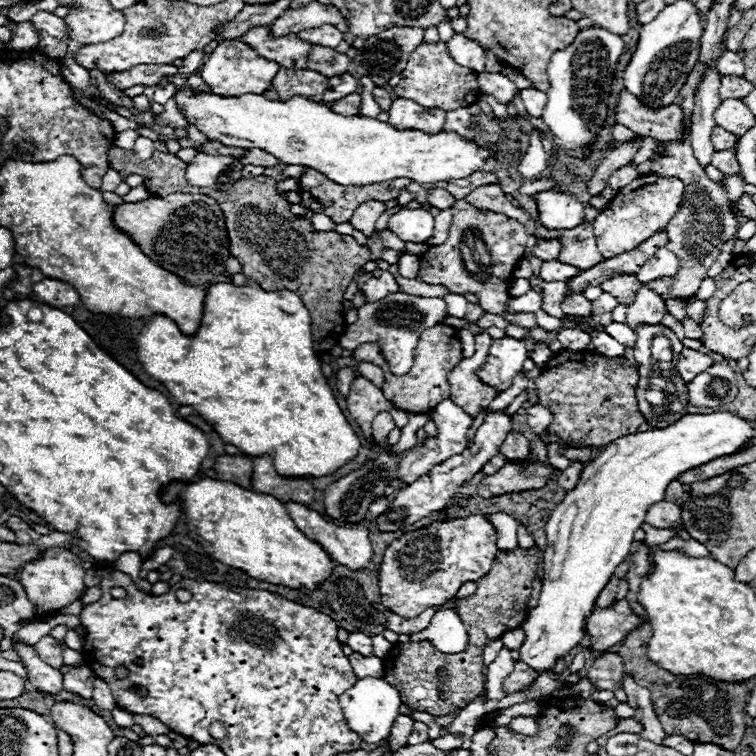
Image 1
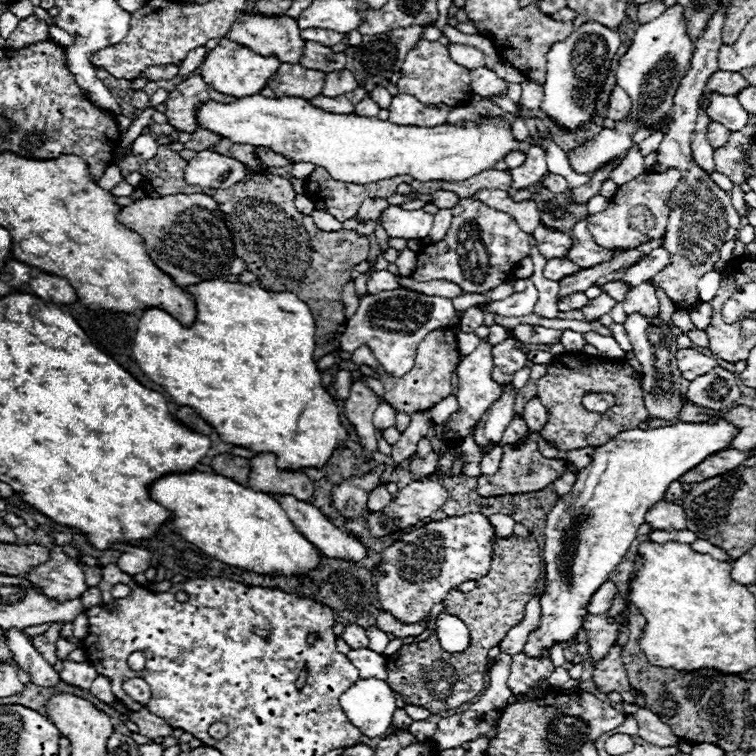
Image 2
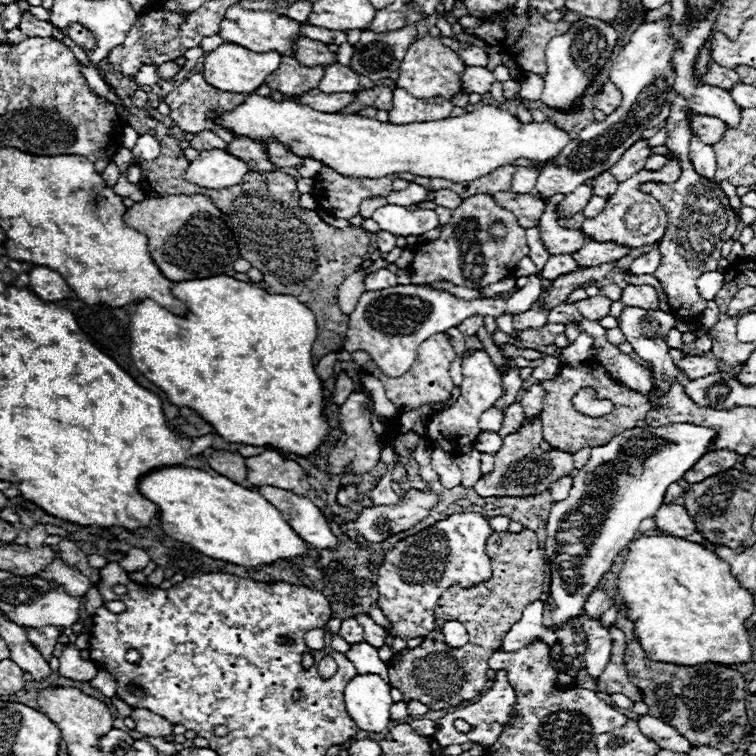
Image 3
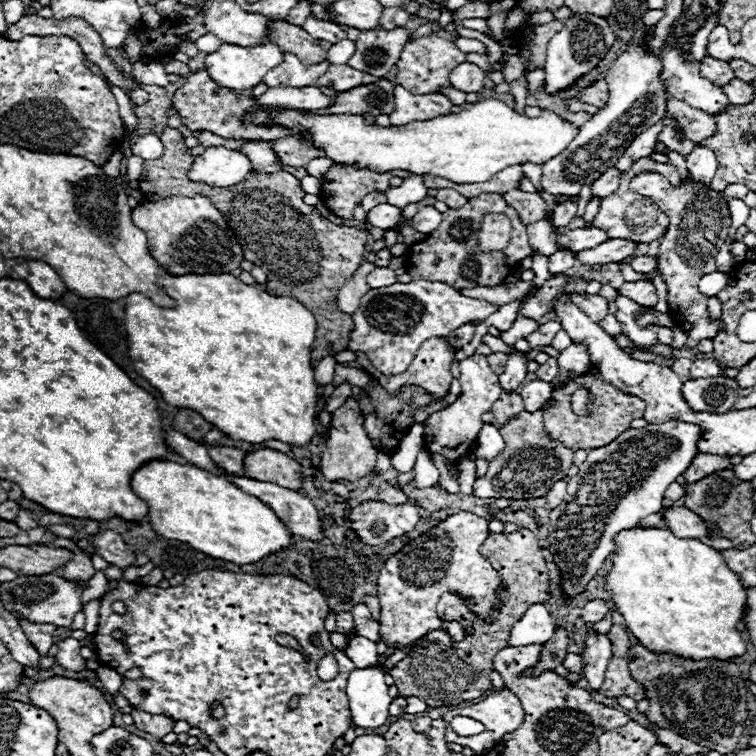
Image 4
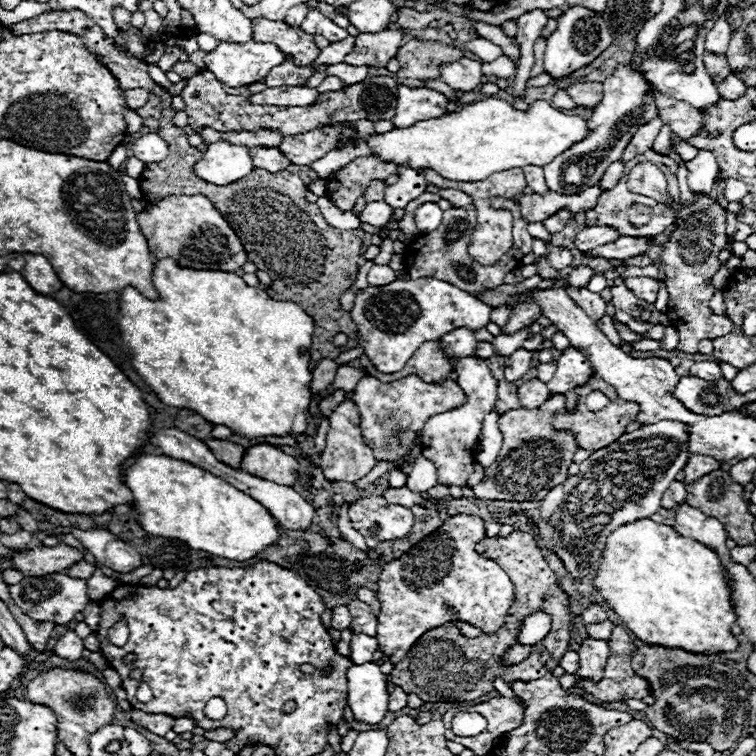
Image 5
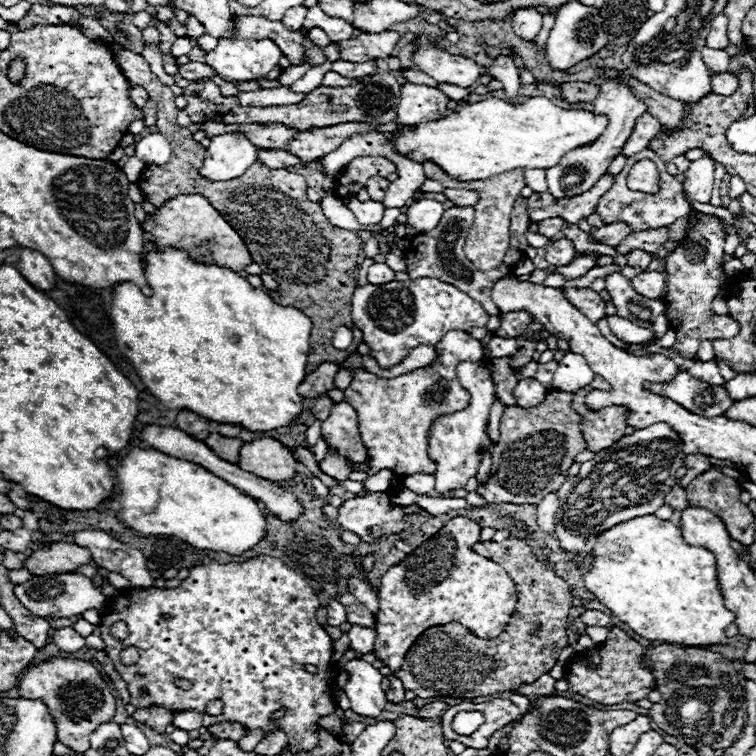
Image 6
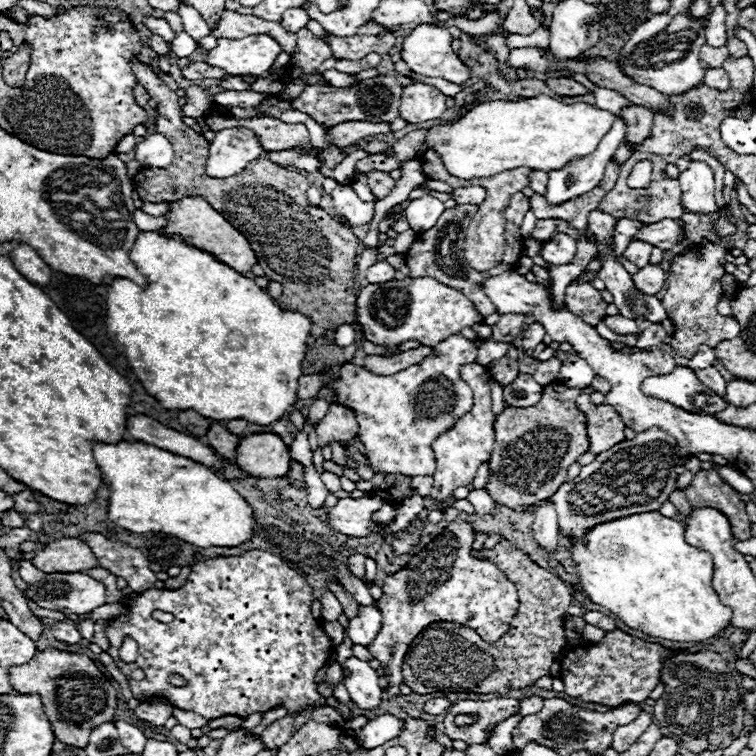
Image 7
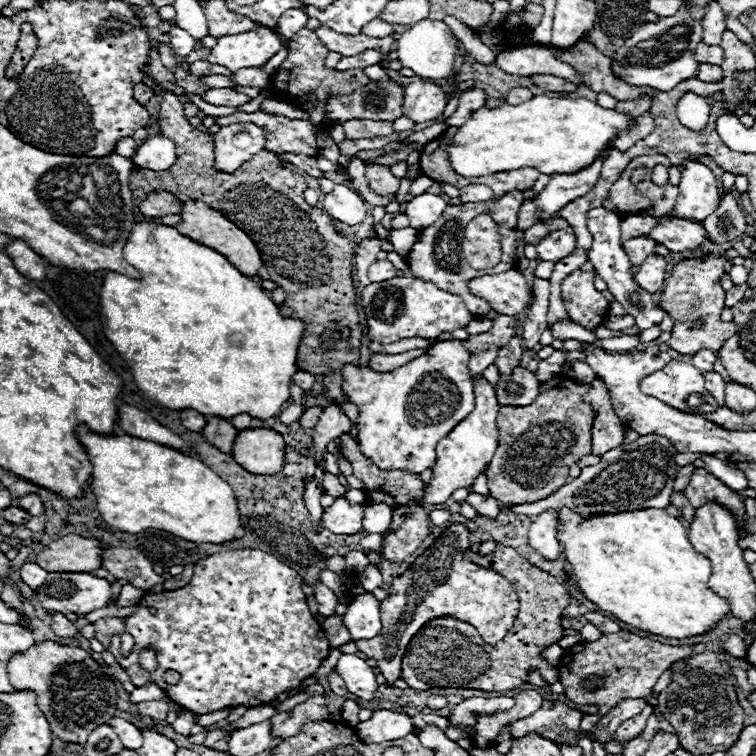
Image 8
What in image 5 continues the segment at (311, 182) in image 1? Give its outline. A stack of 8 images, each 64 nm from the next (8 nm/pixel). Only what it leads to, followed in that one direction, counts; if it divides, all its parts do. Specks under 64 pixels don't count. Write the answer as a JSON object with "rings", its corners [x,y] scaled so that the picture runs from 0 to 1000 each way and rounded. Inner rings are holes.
{"rings":[[[489,206],[471,209],[434,235],[431,259],[444,275],[450,275],[452,280],[463,280],[471,265],[481,259],[492,238],[511,238],[524,228],[526,225],[521,225],[521,217],[508,217]]]}

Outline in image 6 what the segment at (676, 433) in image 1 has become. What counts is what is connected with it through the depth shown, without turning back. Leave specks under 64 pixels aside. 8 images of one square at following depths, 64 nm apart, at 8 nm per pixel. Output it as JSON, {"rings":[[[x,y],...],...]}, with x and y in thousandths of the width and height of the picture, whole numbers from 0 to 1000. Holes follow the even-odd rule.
{"rings":[[[881,558],[841,569],[807,593],[788,598],[783,608],[767,614],[765,630],[751,632],[738,648],[743,664],[733,690],[738,722],[772,754],[788,709],[825,688],[865,680],[878,667],[878,656],[897,638],[894,622],[905,616],[905,606],[902,582]]]}

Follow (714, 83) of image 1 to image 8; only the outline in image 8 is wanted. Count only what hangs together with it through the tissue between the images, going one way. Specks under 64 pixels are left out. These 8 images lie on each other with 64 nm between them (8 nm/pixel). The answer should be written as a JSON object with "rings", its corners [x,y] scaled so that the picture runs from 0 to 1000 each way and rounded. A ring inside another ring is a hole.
{"rings":[[[910,214],[899,235],[899,259],[894,265],[897,288],[931,291],[947,278],[951,257],[943,228],[926,214]]]}

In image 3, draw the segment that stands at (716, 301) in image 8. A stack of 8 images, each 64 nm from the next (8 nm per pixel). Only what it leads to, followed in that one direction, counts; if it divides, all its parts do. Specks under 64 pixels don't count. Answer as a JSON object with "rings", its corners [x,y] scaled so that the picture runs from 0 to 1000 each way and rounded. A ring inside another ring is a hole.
{"rings":[[[894,127],[889,132],[889,146],[881,159],[884,185],[881,196],[892,201],[892,206],[899,212],[902,233],[894,243],[849,243],[852,254],[860,254],[884,280],[884,299],[881,310],[873,317],[873,333],[876,333],[876,352],[865,360],[865,365],[873,370],[878,386],[884,389],[884,399],[889,405],[889,413],[894,421],[921,421],[934,407],[934,397],[926,394],[921,384],[921,370],[939,357],[950,354],[952,331],[960,317],[966,317],[976,302],[976,288],[971,278],[966,275],[966,265],[960,257],[937,235],[923,233],[910,204],[913,204],[913,188],[915,169],[913,169],[913,140],[902,127]]]}

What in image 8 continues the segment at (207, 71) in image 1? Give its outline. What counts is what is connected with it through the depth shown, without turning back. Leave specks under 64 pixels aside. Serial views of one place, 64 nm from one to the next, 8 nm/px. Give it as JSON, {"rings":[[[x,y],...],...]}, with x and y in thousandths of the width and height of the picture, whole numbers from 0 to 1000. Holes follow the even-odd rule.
{"rings":[[[344,37],[288,50],[288,58],[278,66],[275,82],[291,85],[304,95],[315,95],[320,90],[347,90],[370,63],[370,50],[357,37]]]}

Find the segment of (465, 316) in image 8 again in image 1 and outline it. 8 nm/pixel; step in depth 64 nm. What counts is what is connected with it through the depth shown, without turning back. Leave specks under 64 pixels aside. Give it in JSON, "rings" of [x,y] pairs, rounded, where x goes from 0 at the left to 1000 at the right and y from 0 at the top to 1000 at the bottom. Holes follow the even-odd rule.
{"rings":[[[701,384],[693,392],[675,394],[672,407],[675,407],[675,413],[712,413],[717,407],[717,394],[714,394],[714,389]],[[524,386],[519,392],[511,392],[508,397],[481,402],[474,410],[474,423],[466,431],[458,431],[458,437],[450,442],[447,455],[452,460],[471,463],[481,452],[503,452],[511,479],[516,484],[516,492],[524,497],[532,497],[545,487],[548,458],[550,458],[550,450],[556,447],[556,439],[561,434],[571,434],[571,429],[582,429],[590,418],[593,413],[585,394],[558,394],[558,392]]]}

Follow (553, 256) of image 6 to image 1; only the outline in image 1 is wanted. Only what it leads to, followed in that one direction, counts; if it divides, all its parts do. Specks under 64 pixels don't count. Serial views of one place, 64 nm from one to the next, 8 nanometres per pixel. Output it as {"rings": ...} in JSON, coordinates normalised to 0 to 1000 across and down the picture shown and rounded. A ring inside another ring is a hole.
{"rings":[[[725,344],[725,347],[717,347],[714,352],[714,360],[712,365],[722,373],[738,373],[738,370],[754,370],[765,362],[767,357],[762,352],[754,352],[754,349],[743,349],[738,344]]]}

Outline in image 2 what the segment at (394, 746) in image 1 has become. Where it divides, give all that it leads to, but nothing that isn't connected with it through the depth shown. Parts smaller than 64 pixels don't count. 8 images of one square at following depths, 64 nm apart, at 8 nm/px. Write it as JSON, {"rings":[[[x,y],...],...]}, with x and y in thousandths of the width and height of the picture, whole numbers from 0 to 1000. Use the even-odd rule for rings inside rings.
{"rings":[[[526,937],[526,939],[524,939],[524,947],[521,947],[521,952],[519,952],[519,963],[521,963],[521,966],[540,966],[542,958],[545,958],[545,952],[542,952],[542,947],[534,942],[534,937]]]}

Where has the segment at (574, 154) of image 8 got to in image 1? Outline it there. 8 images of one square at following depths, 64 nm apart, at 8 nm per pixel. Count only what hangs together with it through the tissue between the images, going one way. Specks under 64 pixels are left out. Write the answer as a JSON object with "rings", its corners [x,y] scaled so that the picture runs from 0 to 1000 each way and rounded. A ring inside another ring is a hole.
{"rings":[[[235,114],[233,116],[233,138],[235,138],[235,146],[243,151],[243,156],[249,159],[249,164],[259,167],[275,185],[283,185],[283,188],[291,188],[291,190],[299,190],[299,193],[312,193],[312,196],[344,196],[360,206],[365,206],[368,212],[373,212],[373,217],[389,217],[389,220],[405,220],[405,222],[415,222],[421,228],[426,228],[434,238],[444,241],[444,243],[452,243],[452,246],[487,246],[487,243],[495,243],[495,241],[511,241],[511,238],[519,238],[519,235],[542,235],[542,238],[550,238],[550,241],[593,241],[593,238],[603,238],[603,235],[614,235],[630,225],[635,225],[635,220],[643,214],[643,206],[646,206],[646,198],[643,196],[635,196],[630,190],[622,190],[616,185],[611,185],[608,180],[601,180],[601,175],[579,175],[577,180],[566,180],[561,175],[553,175],[553,172],[524,172],[519,169],[513,161],[503,161],[497,156],[484,156],[484,153],[450,153],[444,148],[439,148],[431,138],[426,135],[413,135],[407,130],[397,130],[397,127],[389,127],[386,132],[381,135],[370,135],[370,132],[352,132],[347,124],[323,124],[323,127],[291,127],[291,124],[280,124],[280,122],[257,122],[246,114]]]}

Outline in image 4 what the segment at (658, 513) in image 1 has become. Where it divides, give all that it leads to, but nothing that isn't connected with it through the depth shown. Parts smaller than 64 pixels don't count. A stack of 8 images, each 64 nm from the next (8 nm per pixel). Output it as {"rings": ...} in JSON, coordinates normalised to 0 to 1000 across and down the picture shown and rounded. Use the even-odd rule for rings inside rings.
{"rings":[[[907,669],[876,672],[876,685],[881,690],[881,698],[892,709],[923,712],[923,709],[937,709],[939,706],[937,698],[934,698],[934,693],[926,688],[926,683],[921,683],[918,677],[913,677]]]}

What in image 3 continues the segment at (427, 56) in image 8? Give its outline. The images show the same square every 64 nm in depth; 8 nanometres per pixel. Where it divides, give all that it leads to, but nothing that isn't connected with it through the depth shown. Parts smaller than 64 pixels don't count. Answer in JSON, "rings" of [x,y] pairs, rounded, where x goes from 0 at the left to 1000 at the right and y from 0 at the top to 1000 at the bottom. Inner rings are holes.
{"rings":[[[616,87],[611,108],[614,108],[614,122],[616,124],[622,124],[622,122],[643,124],[643,122],[648,122],[648,114],[656,108],[656,103],[646,90],[622,90],[622,87]]]}

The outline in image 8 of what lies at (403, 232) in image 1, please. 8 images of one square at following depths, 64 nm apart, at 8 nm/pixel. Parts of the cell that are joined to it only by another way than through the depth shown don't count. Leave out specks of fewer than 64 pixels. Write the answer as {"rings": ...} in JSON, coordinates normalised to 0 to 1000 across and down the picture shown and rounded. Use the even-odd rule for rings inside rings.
{"rings":[[[444,243],[444,249],[437,257],[431,257],[429,278],[434,286],[460,299],[476,296],[487,286],[487,270],[474,254],[468,254],[458,243]],[[574,257],[550,259],[545,267],[540,267],[537,283],[540,283],[542,299],[550,304],[571,299],[582,288],[582,283],[590,278],[590,272],[593,270],[582,259],[574,259]]]}

